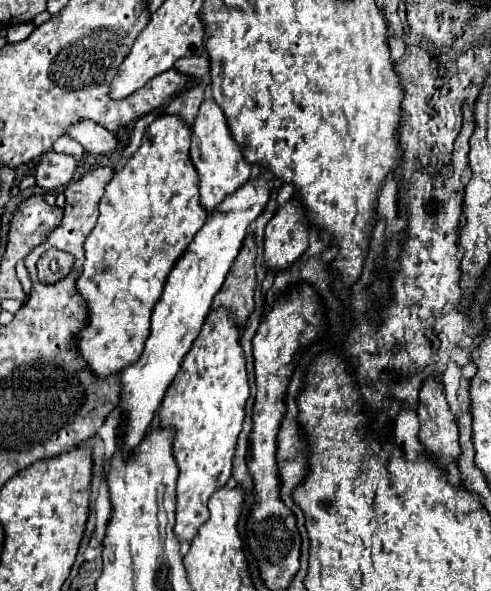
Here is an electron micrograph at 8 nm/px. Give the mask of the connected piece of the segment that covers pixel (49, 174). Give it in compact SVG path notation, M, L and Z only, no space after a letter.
M48 151L36 163L36 169L34 169L36 185L46 191L60 191L64 189L64 185L70 183L76 167L78 167L76 157Z

